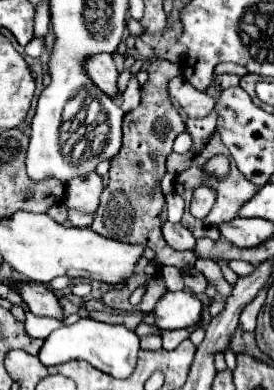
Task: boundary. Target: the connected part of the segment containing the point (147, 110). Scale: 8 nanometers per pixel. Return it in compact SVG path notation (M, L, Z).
M153 59L149 69L149 81L141 87L141 105L125 115L123 119L123 147L111 159L109 185L101 193L101 203L95 213L91 229L103 237L117 239L133 245L149 245L157 253L157 263L175 265L179 269L189 269L195 265L197 257L193 251L171 249L161 235L161 209L165 205L165 195L161 189L161 179L167 173L165 161L171 155L171 147L179 131L171 131L169 123L169 93L167 83L173 75L182 74L180 63L165 59Z

